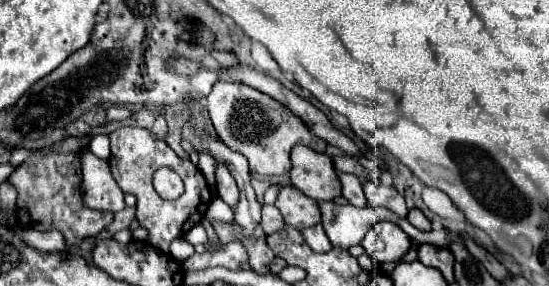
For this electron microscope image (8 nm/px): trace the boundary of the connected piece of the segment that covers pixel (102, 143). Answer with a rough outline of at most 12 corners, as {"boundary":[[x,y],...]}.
{"boundary":[[107,134],[91,138],[89,150],[101,158],[109,158]]}

